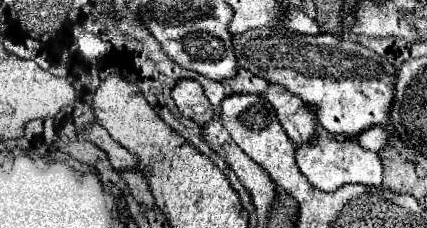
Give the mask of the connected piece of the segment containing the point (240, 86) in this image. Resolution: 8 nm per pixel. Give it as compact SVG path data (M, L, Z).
M237 69L237 75L231 79L225 79L223 85L229 85L229 89L233 93L257 93L261 95L261 91L265 91L265 87L269 87L269 83L245 69Z

